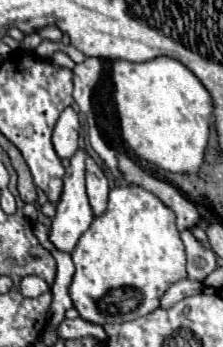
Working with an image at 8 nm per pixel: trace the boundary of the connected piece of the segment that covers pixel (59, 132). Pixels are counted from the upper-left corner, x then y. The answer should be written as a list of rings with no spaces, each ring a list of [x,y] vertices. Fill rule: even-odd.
[[[66,107],[60,113],[52,133],[52,145],[60,159],[70,159],[70,155],[78,149],[78,127],[78,113],[72,107]]]

